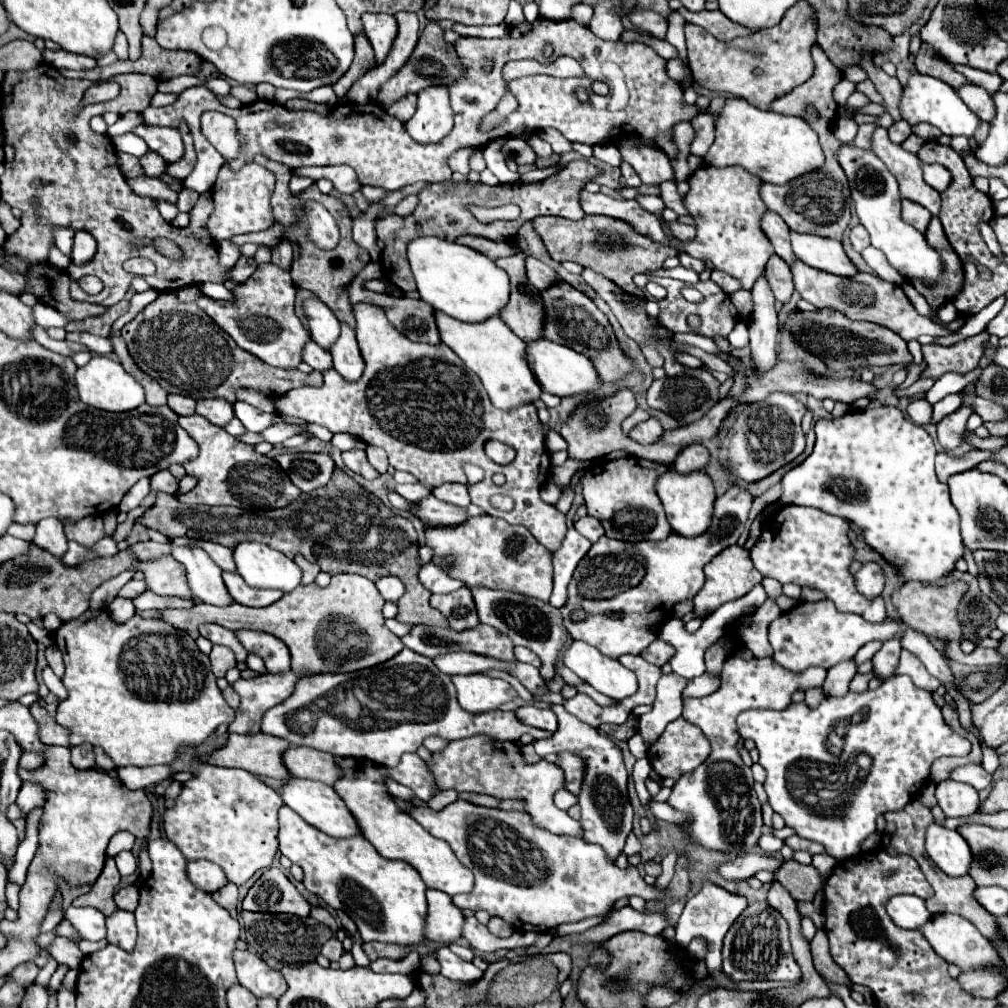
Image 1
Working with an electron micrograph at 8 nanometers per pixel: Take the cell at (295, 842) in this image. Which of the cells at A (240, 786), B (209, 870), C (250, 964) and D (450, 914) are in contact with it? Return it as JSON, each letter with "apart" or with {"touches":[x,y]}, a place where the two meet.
{"A":{"touches":[277,826]},"B":"apart","C":"apart","D":{"touches":[426,915]}}

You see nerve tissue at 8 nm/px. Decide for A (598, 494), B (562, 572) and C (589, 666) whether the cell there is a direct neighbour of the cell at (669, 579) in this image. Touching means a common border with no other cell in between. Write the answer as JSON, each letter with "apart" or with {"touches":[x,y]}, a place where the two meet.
{"A":{"touches":[638,541]},"B":{"touches":[572,575]},"C":{"touches":[597,649]}}

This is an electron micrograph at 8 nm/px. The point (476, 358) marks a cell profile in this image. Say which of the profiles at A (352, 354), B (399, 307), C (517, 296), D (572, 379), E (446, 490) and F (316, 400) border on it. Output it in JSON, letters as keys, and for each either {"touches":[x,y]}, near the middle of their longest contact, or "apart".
{"A":"apart","B":{"touches":[437,326]},"C":{"touches":[512,330]},"D":{"touches":[531,370]},"E":"apart","F":{"touches":[481,382]}}

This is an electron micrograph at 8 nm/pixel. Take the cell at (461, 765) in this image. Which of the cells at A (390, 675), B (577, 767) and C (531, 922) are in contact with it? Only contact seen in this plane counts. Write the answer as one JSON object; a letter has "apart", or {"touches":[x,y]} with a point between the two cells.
{"A":{"touches":[483,734]},"B":{"touches":[563,771]},"C":{"touches":[549,830]}}

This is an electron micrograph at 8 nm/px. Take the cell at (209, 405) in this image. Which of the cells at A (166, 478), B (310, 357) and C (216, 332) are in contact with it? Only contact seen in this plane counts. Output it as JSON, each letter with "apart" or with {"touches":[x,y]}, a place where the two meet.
{"A":"apart","B":"apart","C":{"touches":[216,397]}}

